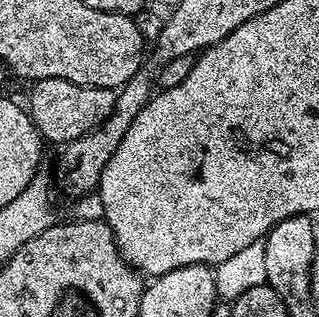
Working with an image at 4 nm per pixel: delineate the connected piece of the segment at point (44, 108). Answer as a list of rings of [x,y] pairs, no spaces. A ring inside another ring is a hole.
[[[58,78],[39,80],[28,88],[30,90],[27,109],[35,128],[41,133],[46,143],[68,144],[79,140],[79,136],[91,133],[105,123],[107,116],[111,116],[118,95],[117,90],[71,84],[67,80]]]

